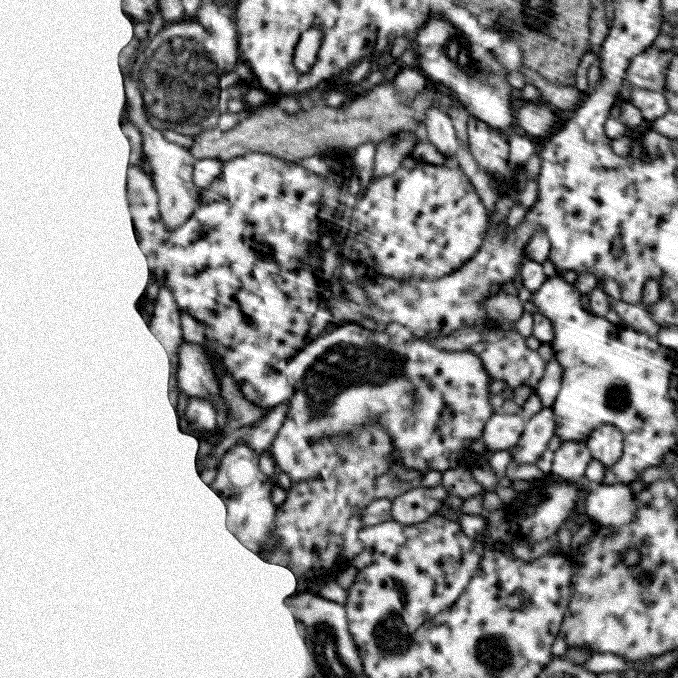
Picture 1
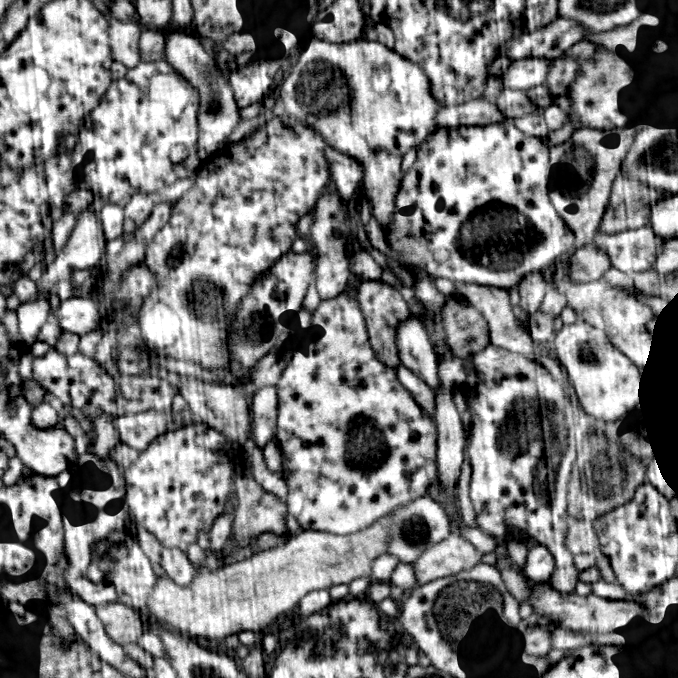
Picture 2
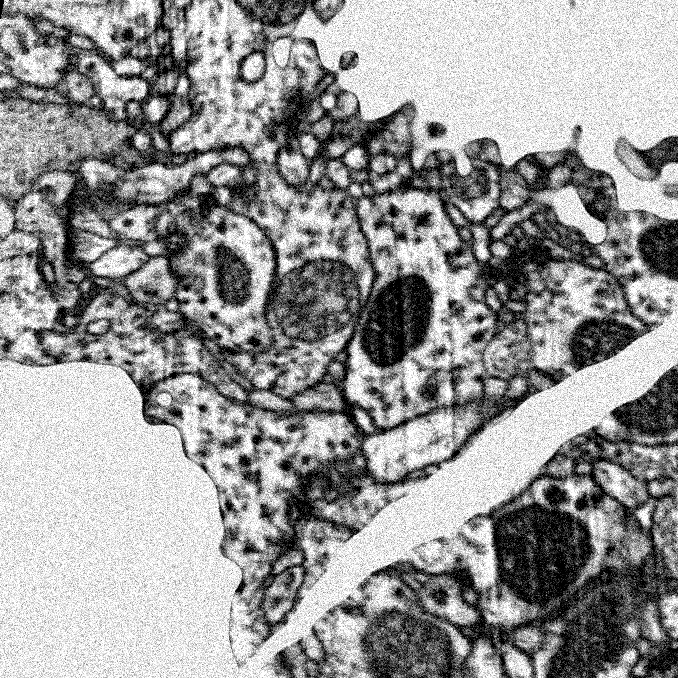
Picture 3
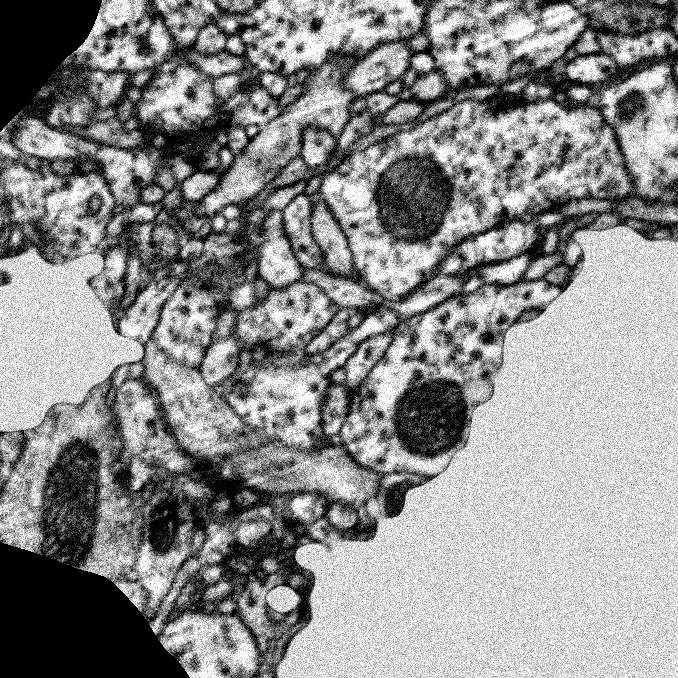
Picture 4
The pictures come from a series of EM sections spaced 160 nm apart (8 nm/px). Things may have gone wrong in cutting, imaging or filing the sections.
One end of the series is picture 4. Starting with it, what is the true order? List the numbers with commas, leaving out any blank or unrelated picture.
4, 2, 1, 3

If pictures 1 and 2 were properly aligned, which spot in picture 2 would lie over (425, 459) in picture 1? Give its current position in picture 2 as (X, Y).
(135, 266)

